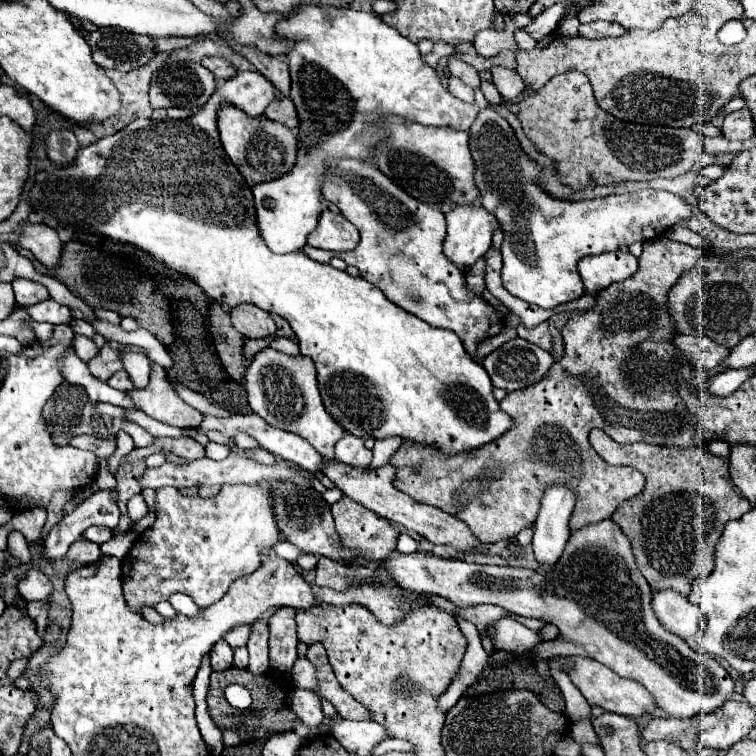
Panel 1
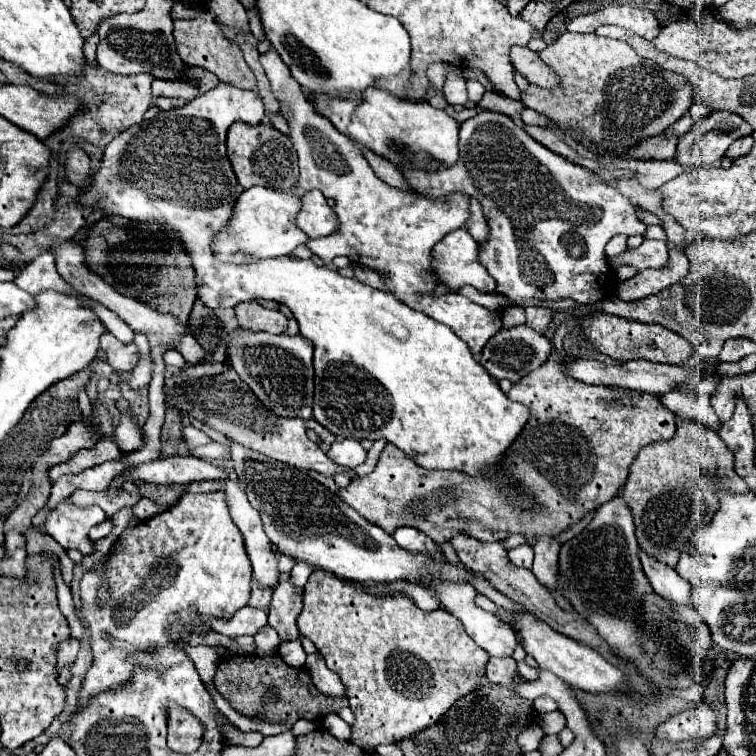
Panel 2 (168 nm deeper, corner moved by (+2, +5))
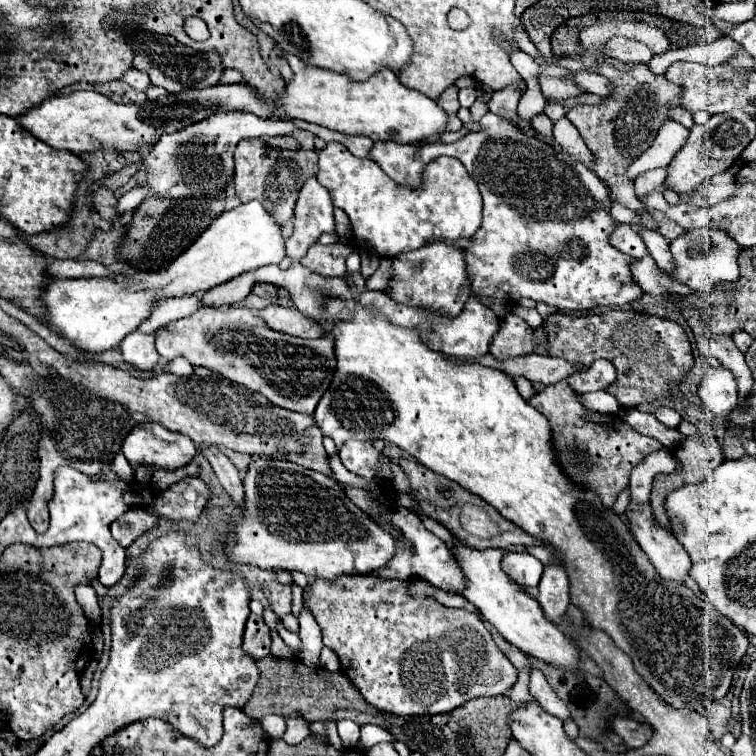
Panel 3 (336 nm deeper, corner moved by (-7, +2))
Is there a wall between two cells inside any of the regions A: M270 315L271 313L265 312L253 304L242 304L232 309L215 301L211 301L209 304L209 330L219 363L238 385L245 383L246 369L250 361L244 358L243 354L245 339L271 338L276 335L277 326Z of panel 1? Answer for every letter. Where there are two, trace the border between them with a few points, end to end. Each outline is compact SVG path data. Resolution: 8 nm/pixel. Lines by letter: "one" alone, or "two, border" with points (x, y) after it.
A: two, border (229, 309), (228, 313), (233, 327), (245, 338)

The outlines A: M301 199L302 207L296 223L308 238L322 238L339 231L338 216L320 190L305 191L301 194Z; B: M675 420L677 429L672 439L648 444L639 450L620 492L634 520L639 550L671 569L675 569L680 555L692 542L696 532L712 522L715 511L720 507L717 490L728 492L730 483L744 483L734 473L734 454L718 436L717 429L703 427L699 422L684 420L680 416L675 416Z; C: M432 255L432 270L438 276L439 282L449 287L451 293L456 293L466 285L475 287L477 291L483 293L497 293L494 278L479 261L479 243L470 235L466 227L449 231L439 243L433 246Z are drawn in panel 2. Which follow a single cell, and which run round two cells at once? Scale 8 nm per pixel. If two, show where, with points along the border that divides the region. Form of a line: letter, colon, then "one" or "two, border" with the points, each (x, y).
A: one
B: one
C: one

